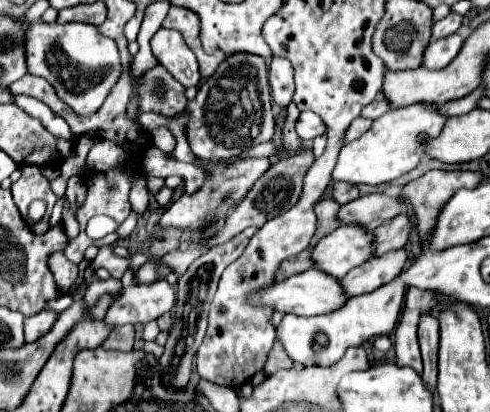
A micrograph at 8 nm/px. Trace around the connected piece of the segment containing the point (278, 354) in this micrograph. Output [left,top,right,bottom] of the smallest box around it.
[264,339,294,374]

